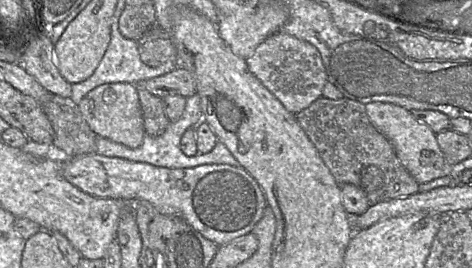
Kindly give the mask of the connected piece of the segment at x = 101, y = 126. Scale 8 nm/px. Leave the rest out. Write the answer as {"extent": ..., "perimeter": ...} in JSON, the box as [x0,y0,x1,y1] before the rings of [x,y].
{"extent":[78,82,144,148],"perimeter":[[[115,82],[99,85],[82,98],[78,108],[90,129],[98,136],[129,148],[137,148],[142,144],[144,121],[135,84]]]}

